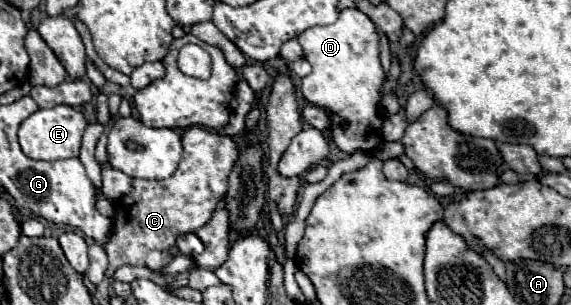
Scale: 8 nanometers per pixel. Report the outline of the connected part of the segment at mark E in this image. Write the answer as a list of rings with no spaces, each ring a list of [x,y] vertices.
[[[55,106],[55,108],[45,108],[37,110],[31,114],[19,128],[19,144],[21,150],[35,160],[65,160],[65,158],[75,158],[79,156],[81,148],[81,136],[87,128],[85,116],[71,108],[71,106]]]

